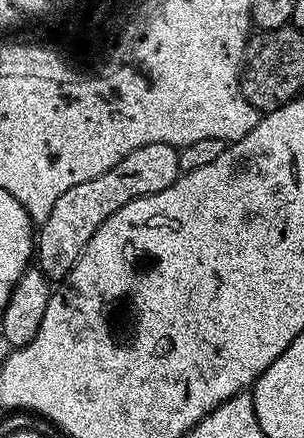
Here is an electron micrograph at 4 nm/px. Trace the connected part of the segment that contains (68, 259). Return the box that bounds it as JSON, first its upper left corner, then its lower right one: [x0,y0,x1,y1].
[35,144,182,282]

